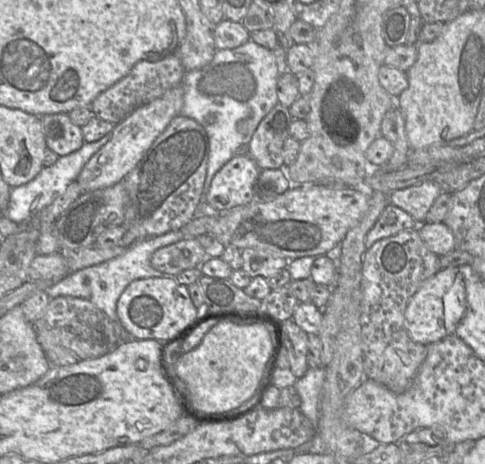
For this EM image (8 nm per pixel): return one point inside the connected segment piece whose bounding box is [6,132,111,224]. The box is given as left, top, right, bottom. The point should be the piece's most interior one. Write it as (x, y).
(26, 201)

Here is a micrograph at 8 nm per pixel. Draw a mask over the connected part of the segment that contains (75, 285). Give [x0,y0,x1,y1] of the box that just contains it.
[46,230,179,344]

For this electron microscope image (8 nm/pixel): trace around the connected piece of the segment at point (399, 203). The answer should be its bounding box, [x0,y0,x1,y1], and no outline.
[388,180,441,224]

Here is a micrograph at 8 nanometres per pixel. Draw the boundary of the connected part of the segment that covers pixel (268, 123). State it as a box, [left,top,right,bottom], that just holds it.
[249,103,293,169]

